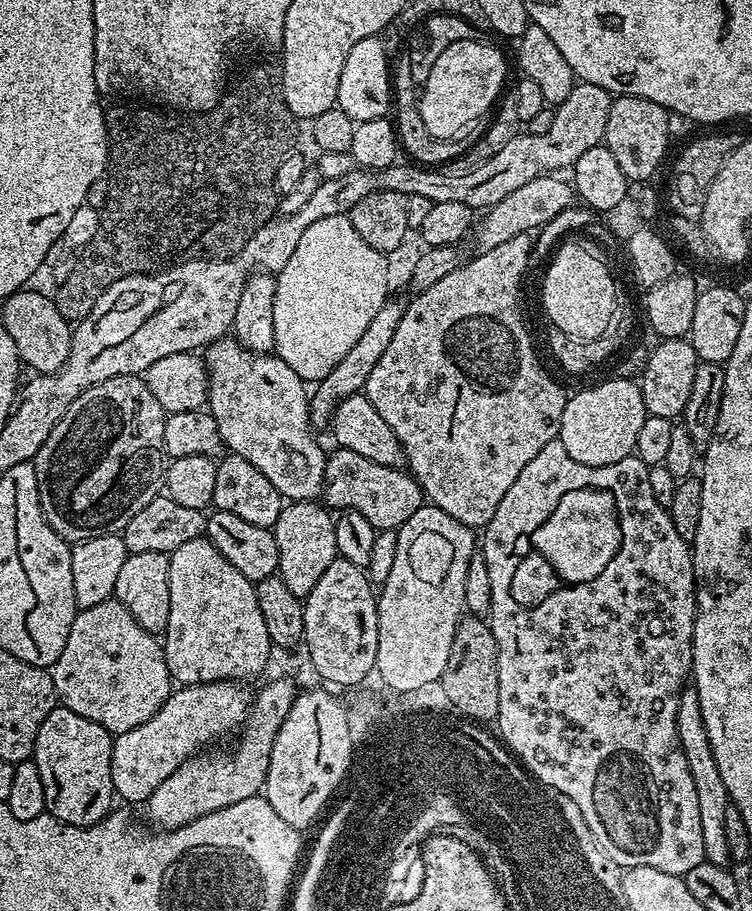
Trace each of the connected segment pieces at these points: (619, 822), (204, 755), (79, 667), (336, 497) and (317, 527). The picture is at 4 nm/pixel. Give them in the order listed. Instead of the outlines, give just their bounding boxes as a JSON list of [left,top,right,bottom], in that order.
[[482,439,705,878],[146,678,298,829],[50,598,174,734],[322,447,424,530],[274,500,338,598]]

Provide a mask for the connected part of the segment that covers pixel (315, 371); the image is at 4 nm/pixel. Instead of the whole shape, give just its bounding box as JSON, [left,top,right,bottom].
[274,215,389,382]

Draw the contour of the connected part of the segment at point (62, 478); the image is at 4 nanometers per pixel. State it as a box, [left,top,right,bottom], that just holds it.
[34,376,165,542]

